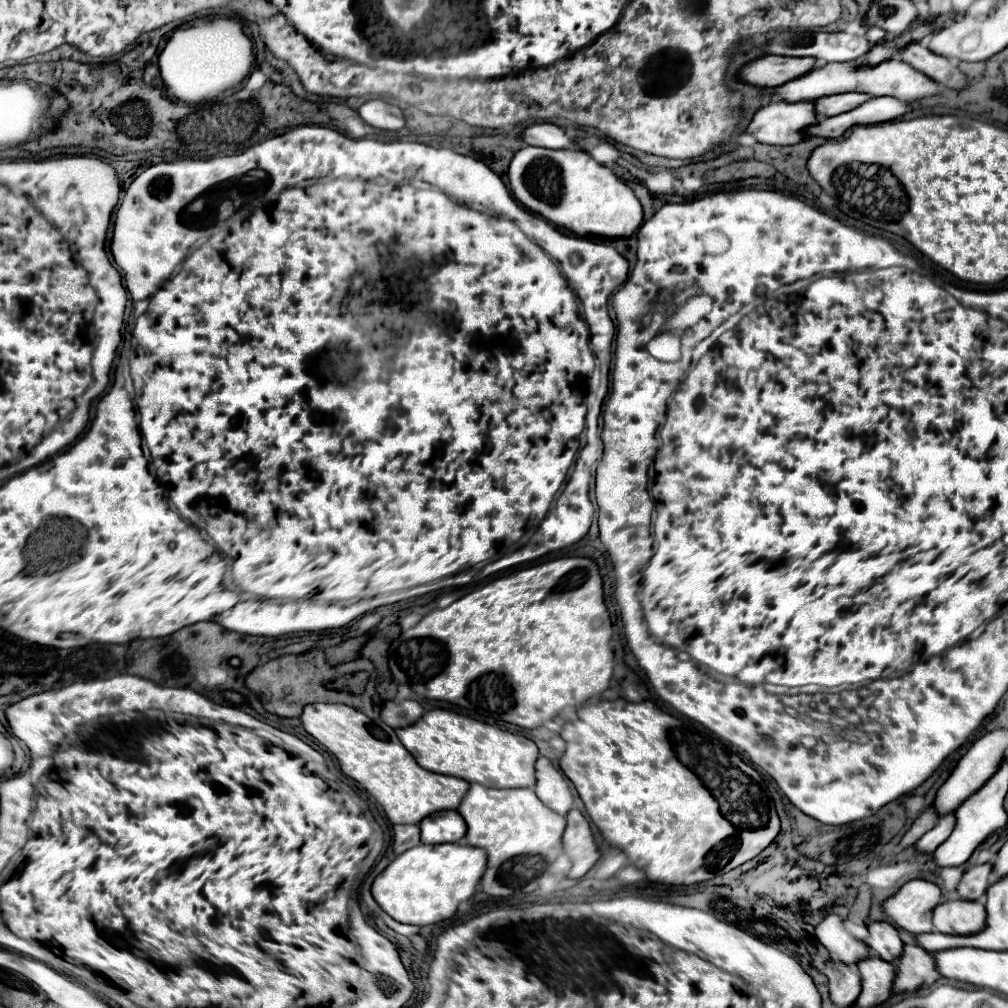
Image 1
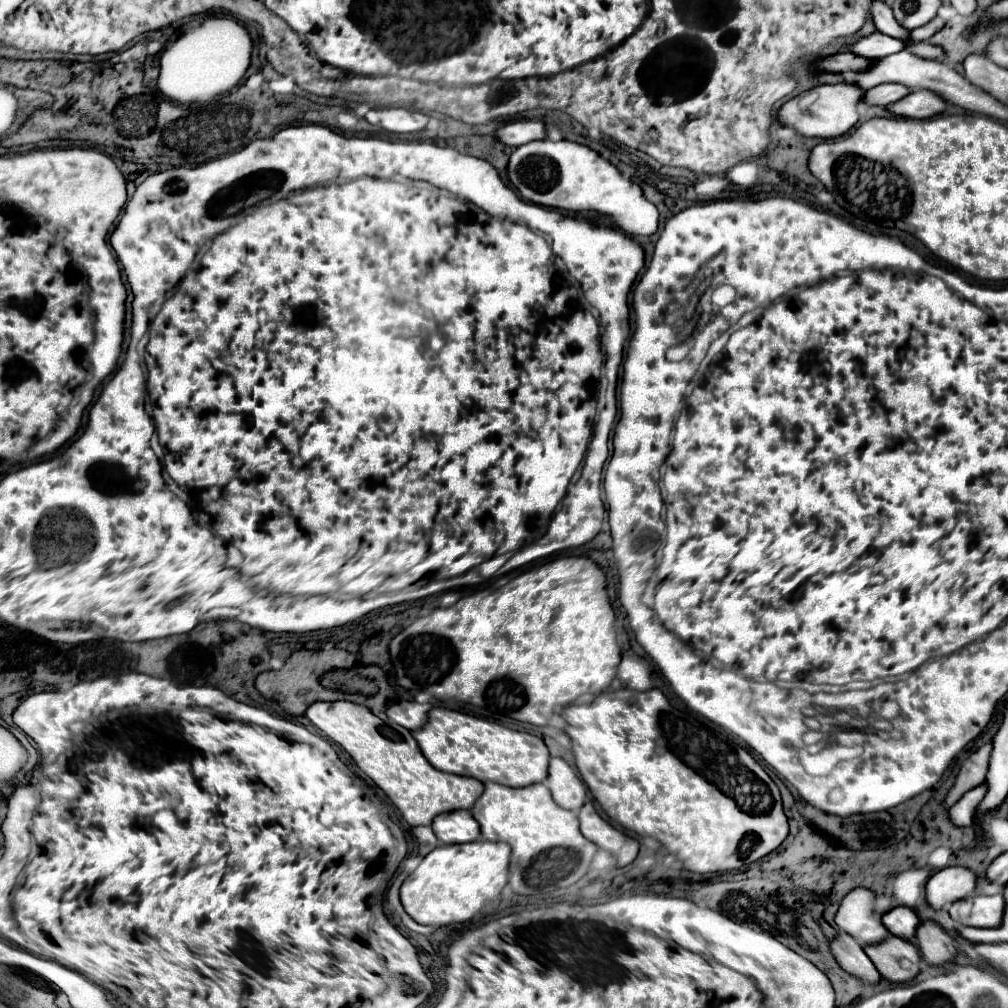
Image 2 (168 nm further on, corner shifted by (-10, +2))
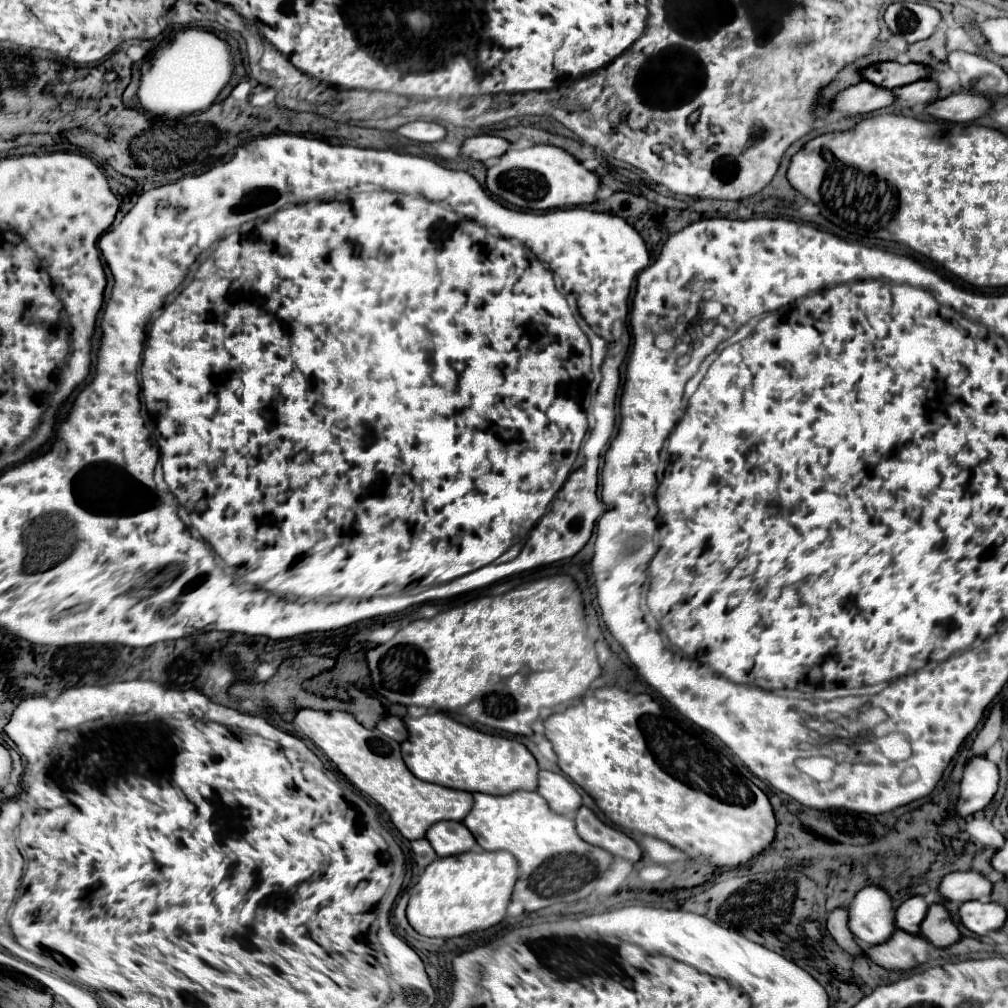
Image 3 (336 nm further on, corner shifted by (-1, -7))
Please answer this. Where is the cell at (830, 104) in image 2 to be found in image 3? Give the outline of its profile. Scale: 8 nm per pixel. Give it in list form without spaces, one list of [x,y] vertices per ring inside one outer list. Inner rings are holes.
[[[861,81],[837,93],[831,103],[831,111],[839,111],[847,117],[853,117],[853,115],[865,115],[877,111],[881,107],[891,105],[893,101],[895,101],[893,91],[881,89],[869,81]]]

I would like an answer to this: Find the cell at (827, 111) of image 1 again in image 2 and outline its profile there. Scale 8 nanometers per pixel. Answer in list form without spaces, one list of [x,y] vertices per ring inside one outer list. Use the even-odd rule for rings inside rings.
[[[880,84],[876,88],[870,88],[864,94],[864,102],[866,104],[878,104],[878,106],[886,106],[886,104],[894,104],[898,100],[902,100],[904,96],[908,96],[912,90],[906,88],[904,84]]]

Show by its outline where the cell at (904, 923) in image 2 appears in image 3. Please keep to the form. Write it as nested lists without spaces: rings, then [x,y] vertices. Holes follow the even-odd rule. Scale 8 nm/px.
[[[909,897],[895,909],[895,927],[903,929],[905,933],[917,935],[919,933],[919,923],[923,921],[927,913],[927,903],[923,897]]]

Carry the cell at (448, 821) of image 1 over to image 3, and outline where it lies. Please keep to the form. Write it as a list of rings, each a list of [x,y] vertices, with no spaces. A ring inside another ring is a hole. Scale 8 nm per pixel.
[[[439,821],[427,831],[427,841],[439,857],[477,849],[473,833],[469,833],[469,829],[461,821]]]

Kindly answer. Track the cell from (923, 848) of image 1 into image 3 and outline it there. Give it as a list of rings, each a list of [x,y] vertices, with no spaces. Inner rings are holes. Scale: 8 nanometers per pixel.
[[[987,757],[967,761],[955,813],[959,817],[969,817],[985,809],[997,791],[997,781],[999,781],[997,765],[991,763]]]

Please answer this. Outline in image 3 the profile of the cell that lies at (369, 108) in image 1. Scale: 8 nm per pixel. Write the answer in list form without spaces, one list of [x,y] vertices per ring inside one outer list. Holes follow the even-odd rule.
[[[413,121],[413,123],[405,123],[401,127],[395,129],[397,135],[413,139],[413,141],[423,141],[423,143],[433,143],[433,141],[441,141],[445,137],[445,129],[437,123],[425,123],[425,121]]]

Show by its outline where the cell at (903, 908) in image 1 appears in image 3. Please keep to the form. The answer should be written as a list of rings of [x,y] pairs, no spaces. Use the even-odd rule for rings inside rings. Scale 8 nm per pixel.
[[[965,871],[965,873],[947,873],[939,883],[939,895],[945,901],[965,903],[965,901],[987,901],[991,893],[991,881],[985,879],[977,871]]]

